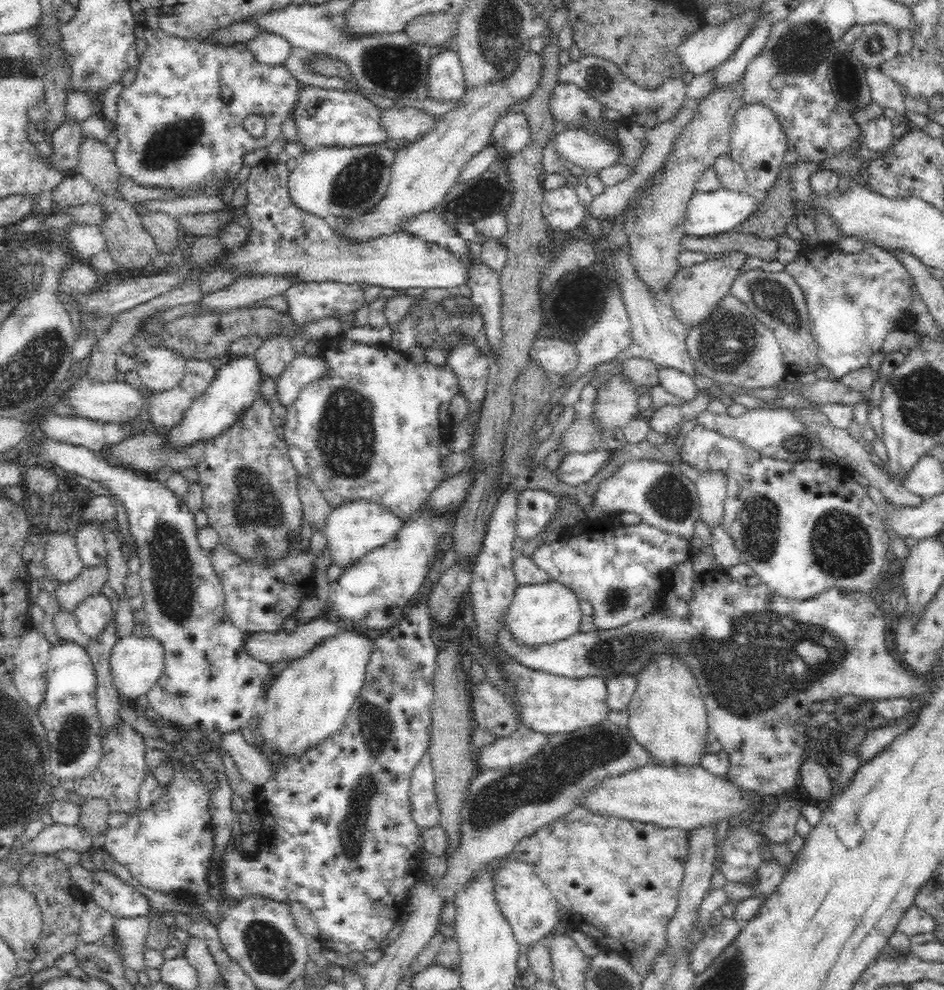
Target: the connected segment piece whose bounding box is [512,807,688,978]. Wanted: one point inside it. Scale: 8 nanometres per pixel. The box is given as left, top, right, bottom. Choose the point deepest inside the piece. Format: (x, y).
(620, 881)

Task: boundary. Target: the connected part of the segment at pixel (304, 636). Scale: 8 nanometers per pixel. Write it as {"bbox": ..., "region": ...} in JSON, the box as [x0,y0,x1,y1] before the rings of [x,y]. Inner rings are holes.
{"bbox":[246,616,343,662],"region":[[[317,616],[306,624],[298,624],[296,630],[286,632],[250,633],[246,646],[252,657],[264,662],[291,661],[302,658],[328,638],[338,636],[343,629],[322,616]]]}

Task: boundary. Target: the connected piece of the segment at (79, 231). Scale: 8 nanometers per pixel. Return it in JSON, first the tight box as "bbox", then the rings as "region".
{"bbox":[65,224,105,261],"region":[[[72,224],[65,229],[66,240],[74,255],[83,261],[105,249],[105,240],[96,225]]]}

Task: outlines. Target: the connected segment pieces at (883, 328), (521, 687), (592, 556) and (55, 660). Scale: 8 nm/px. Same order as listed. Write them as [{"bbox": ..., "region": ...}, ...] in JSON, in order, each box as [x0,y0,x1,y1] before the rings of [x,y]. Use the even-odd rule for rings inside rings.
[{"bbox":[784,244,912,381],"region":[[[867,244],[858,253],[847,254],[838,248],[834,249],[824,260],[818,258],[818,252],[816,259],[811,261],[806,254],[802,254],[794,261],[785,264],[784,270],[796,279],[804,291],[811,332],[818,347],[817,358],[832,380],[839,381],[856,370],[868,367],[870,356],[880,353],[888,332],[912,327],[910,273],[894,251]]]},{"bbox":[500,660,610,734],"region":[[[504,660],[500,667],[516,685],[518,704],[516,709],[524,721],[524,726],[536,732],[552,734],[568,734],[573,730],[596,726],[607,720],[610,714],[608,707],[608,687],[604,677],[568,678],[548,674],[514,661]]]},{"bbox":[531,519,691,629],"region":[[[606,519],[580,520],[574,526],[563,530],[556,541],[540,545],[531,559],[542,570],[550,573],[552,580],[567,586],[580,601],[588,601],[592,605],[593,622],[597,629],[615,629],[640,620],[663,606],[665,596],[673,590],[674,568],[691,560],[691,547],[690,541],[656,530],[643,522],[634,526],[623,526],[620,522]]]},{"bbox":[37,640,101,780],"region":[[[61,640],[49,650],[47,687],[37,715],[49,742],[49,767],[55,780],[90,774],[101,757],[101,720],[97,711],[96,677],[82,645]]]}]

